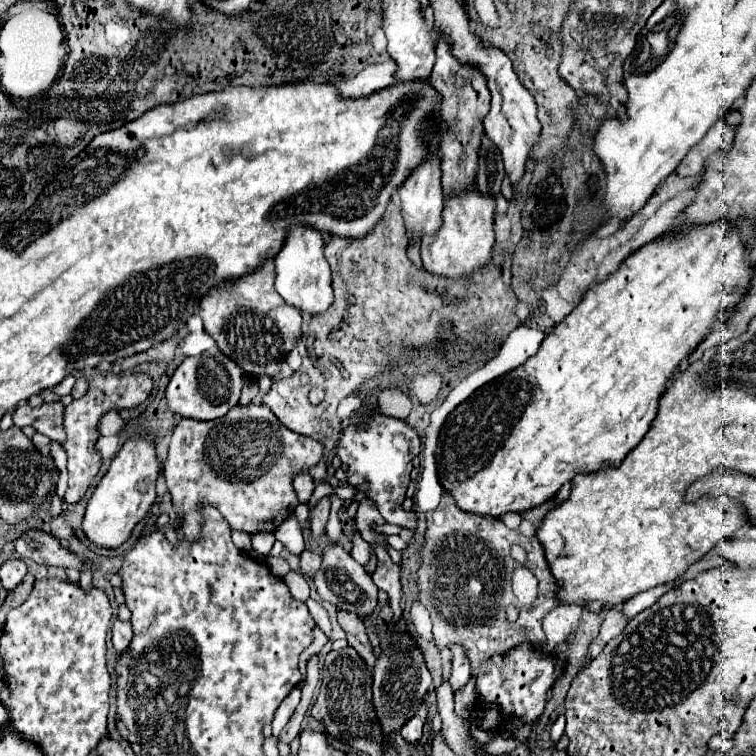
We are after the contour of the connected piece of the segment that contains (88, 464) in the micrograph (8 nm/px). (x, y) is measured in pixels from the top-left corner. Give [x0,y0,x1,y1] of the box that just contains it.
[63,373,153,503]

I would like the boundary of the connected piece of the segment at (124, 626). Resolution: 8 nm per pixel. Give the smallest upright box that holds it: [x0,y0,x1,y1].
[111,621,133,655]

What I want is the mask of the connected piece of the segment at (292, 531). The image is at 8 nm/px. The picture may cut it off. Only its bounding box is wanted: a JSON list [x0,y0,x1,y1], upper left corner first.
[275,513,305,555]

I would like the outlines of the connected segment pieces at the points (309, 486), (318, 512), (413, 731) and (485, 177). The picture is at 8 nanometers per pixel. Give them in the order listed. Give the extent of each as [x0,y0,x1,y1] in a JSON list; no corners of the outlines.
[[293,473,315,503],[311,497,329,537],[401,717,423,743],[477,135,505,195]]

